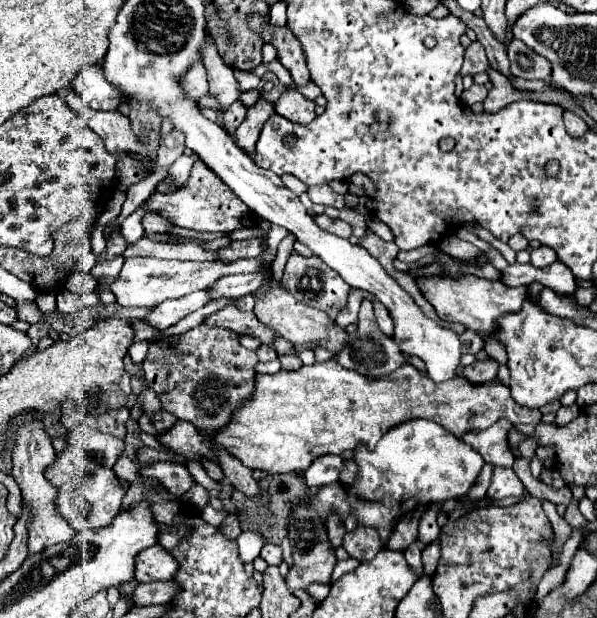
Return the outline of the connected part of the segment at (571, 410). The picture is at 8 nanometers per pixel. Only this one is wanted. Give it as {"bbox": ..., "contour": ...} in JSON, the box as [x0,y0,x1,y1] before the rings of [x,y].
{"bbox":[554,405,580,427],"contour":[[[570,405],[570,407],[560,407],[560,409],[556,411],[554,425],[556,425],[556,427],[562,427],[562,425],[570,423],[574,417],[578,417],[578,413],[580,413],[580,409],[578,409],[576,405]]]}

